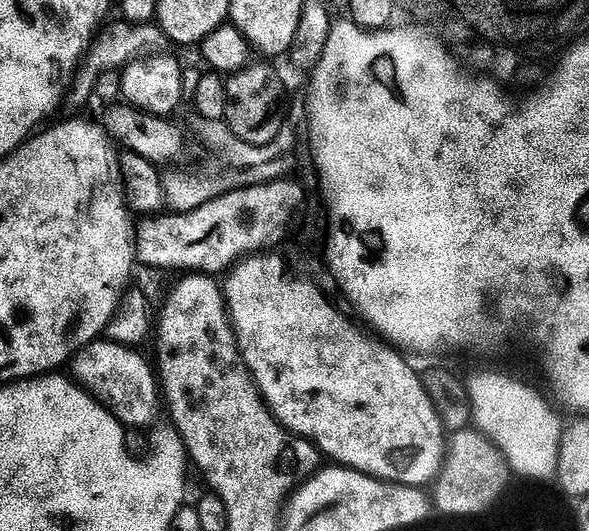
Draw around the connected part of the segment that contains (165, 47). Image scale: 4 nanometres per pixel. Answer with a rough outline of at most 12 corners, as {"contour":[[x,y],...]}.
{"contour":[[108,23],[83,57],[66,107],[83,108],[102,72],[170,56],[158,23]]}

